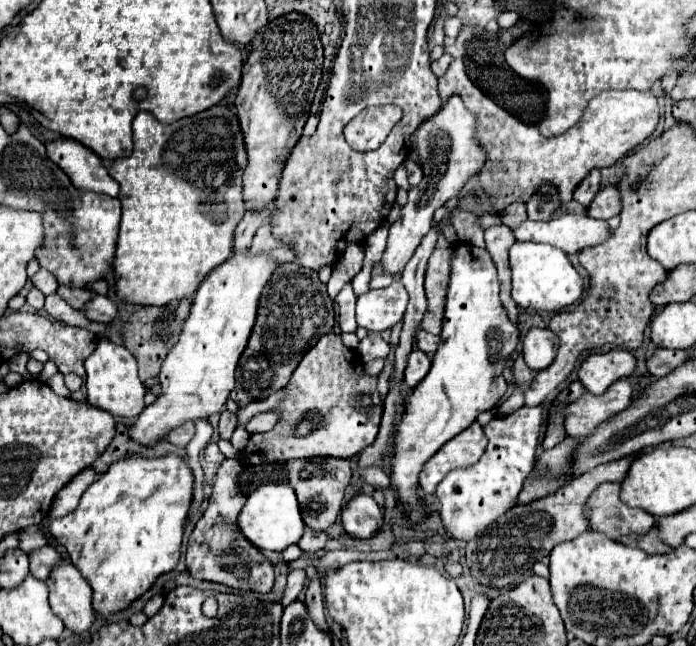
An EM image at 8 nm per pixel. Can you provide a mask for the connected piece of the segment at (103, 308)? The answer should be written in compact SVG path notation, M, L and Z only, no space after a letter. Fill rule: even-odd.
M104 295L92 297L92 299L84 305L82 311L86 313L86 319L88 319L88 321L98 321L98 323L110 323L110 321L116 317L116 313L118 313L116 305L114 305L108 297L104 297Z

